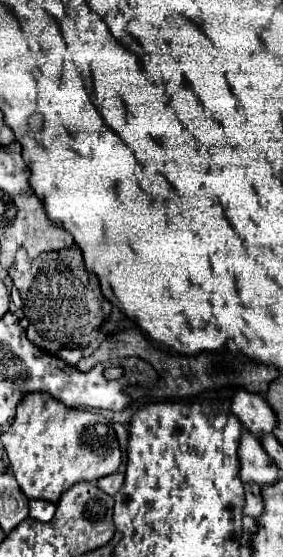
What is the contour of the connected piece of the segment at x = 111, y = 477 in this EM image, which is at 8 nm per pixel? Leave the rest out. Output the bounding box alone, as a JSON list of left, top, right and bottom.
[98,472,124,496]

